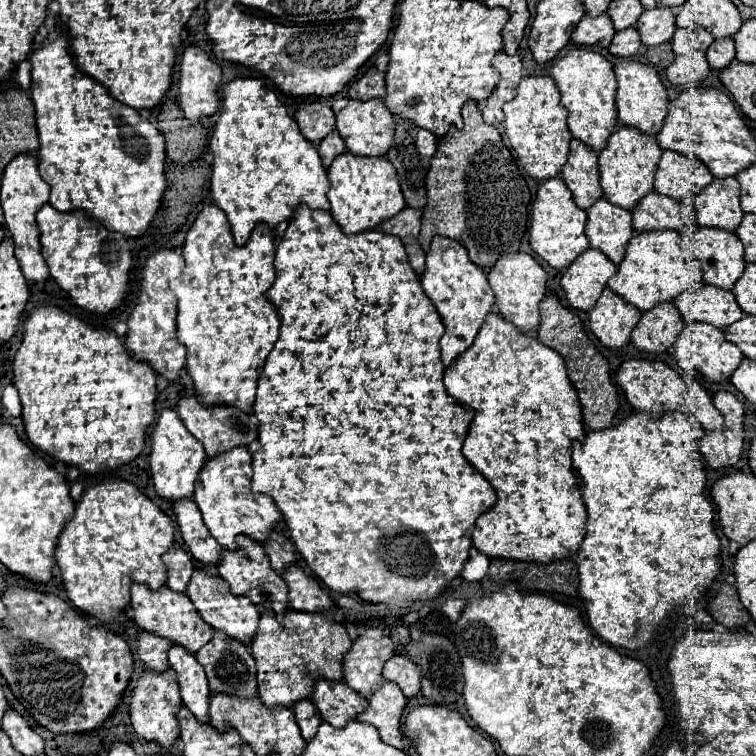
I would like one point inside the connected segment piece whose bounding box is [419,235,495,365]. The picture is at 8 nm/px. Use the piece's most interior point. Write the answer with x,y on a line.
459,290

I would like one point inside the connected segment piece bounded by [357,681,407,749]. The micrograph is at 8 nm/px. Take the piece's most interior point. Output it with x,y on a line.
385,706

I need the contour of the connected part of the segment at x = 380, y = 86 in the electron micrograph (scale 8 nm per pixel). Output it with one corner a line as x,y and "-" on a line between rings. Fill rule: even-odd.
369,67
361,77
357,77
357,81
353,81
349,85
349,97
353,99
373,99
385,97
385,75
381,71
377,71
375,67

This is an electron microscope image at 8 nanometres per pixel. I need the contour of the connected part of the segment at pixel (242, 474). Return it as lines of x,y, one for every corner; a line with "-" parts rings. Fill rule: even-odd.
235,447
223,455
217,455
215,459
207,459
195,481
193,501
197,503
209,533
227,549
237,547
235,535
239,533
263,543
263,539
281,519
281,513
269,495
251,491
251,475
251,453
247,447

